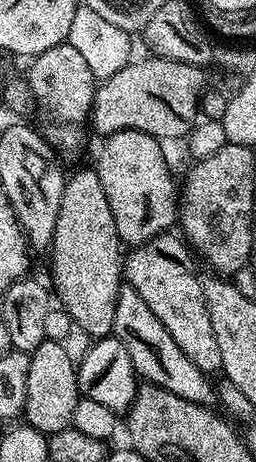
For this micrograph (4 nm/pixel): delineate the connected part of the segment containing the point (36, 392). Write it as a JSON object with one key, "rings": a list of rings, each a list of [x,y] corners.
{"rings":[[[46,337],[29,356],[24,422],[47,437],[59,433],[71,426],[78,398],[75,359],[69,356],[69,351],[63,344],[56,343],[53,337]]]}

